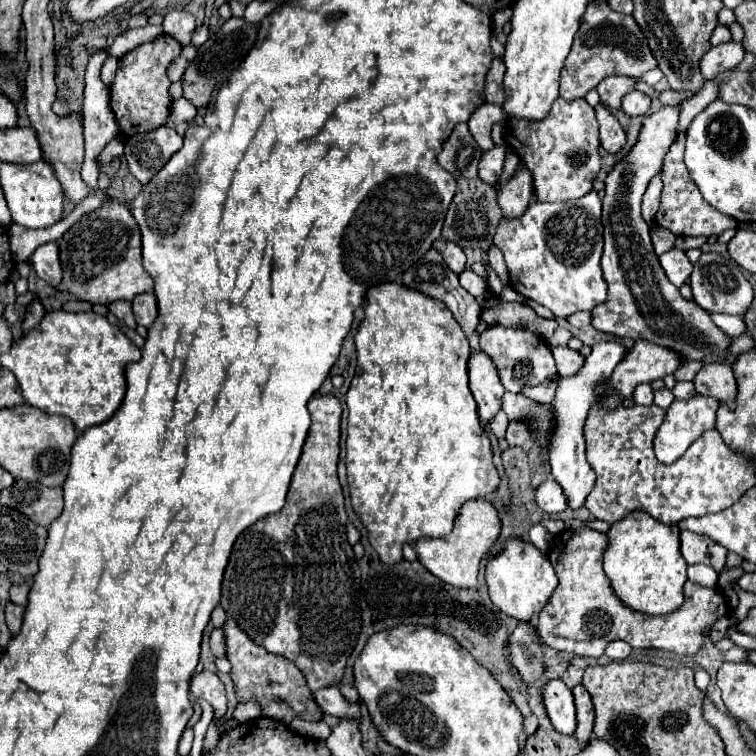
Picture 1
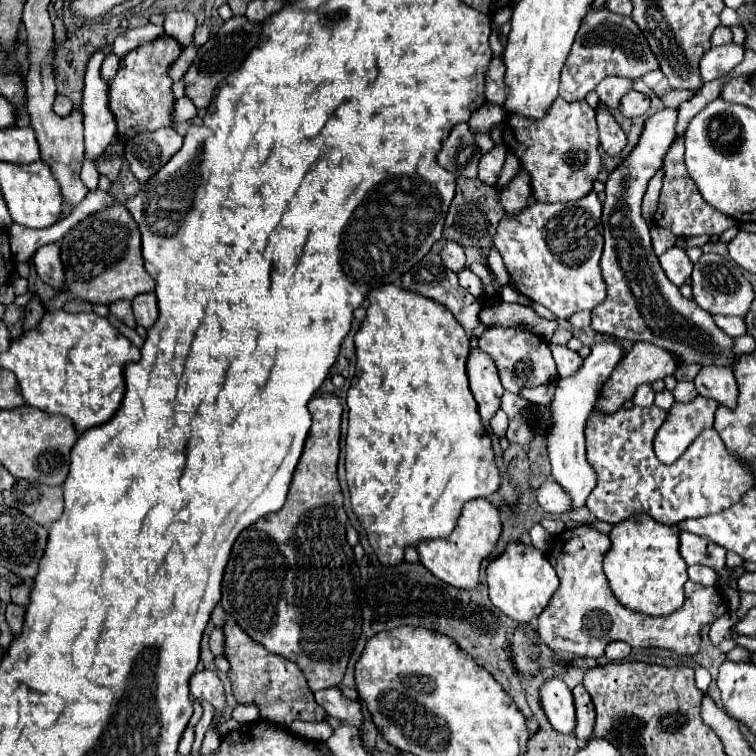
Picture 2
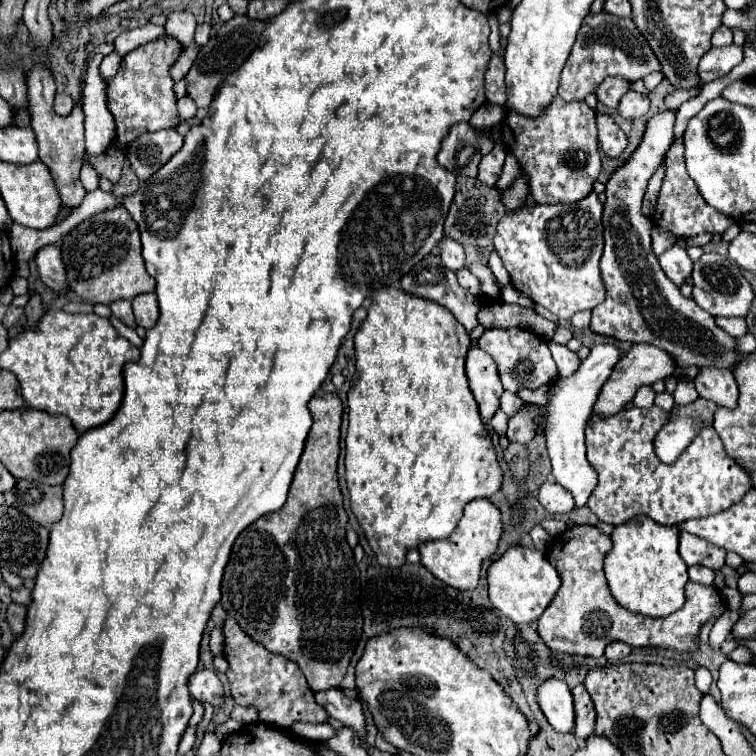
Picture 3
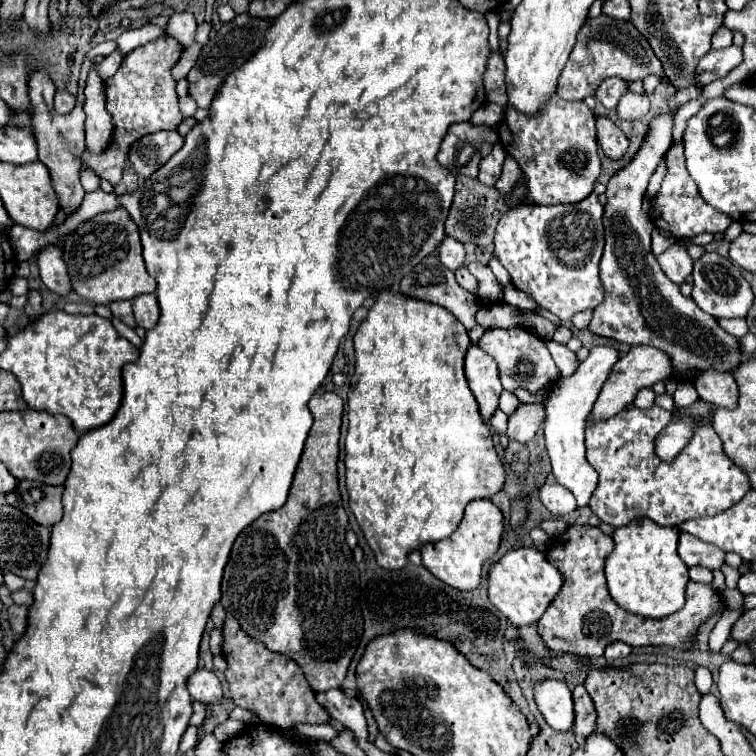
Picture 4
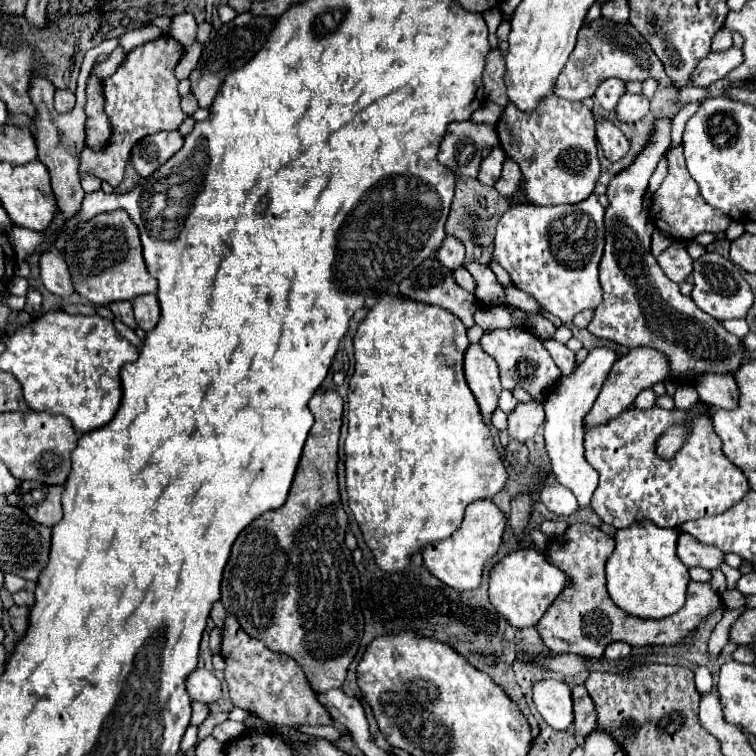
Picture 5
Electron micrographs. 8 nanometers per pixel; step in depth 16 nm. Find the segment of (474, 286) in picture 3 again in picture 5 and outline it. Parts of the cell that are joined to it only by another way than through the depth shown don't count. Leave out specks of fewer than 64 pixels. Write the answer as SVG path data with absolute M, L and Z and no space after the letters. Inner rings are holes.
M462 266L462 268L457 268L454 271L454 278L458 286L462 286L462 288L464 288L464 290L468 290L468 292L474 292L476 282L470 278L470 272L468 272L464 266Z

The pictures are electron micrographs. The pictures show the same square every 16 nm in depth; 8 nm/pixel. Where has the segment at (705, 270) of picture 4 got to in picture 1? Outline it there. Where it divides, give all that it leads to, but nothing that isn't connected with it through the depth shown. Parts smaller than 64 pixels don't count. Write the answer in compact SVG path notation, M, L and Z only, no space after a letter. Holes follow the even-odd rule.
M716 252L702 254L700 260L694 264L694 272L690 276L690 288L694 294L694 302L698 306L702 306L704 310L722 312L722 314L736 314L736 316L746 314L746 310L750 308L752 296L754 296L750 282L740 272L740 266L734 260L724 258Z

